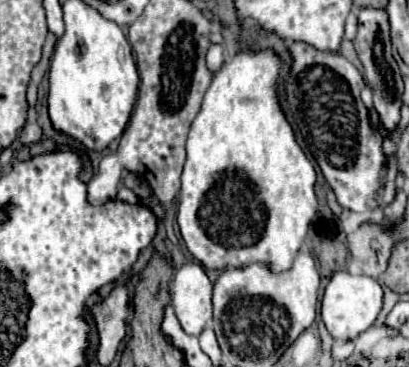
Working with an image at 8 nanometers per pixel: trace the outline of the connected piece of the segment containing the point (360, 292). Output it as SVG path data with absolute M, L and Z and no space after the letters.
M336 271L330 283L326 285L320 315L326 325L326 331L334 339L348 341L354 339L358 333L366 331L376 321L380 309L382 309L382 287L372 277L352 275L348 271Z

